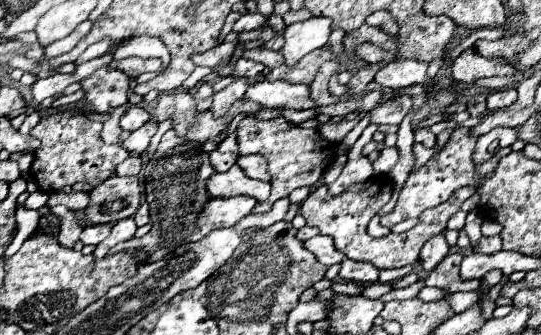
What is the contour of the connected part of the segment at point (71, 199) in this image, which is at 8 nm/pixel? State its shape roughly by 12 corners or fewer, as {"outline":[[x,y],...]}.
{"outline":[[86,191],[52,193],[50,209],[64,205],[70,211],[82,211],[88,205]]}

